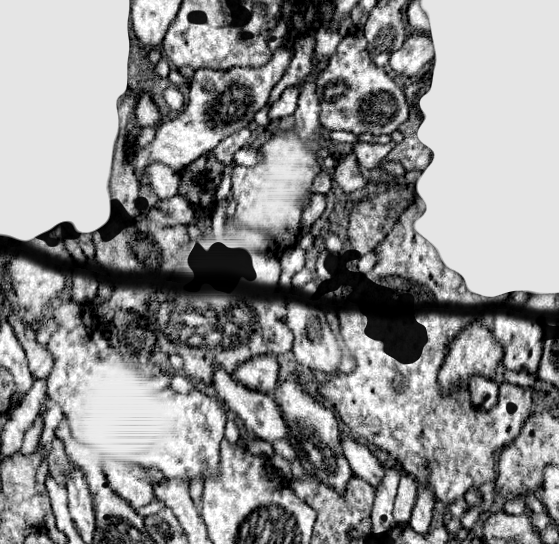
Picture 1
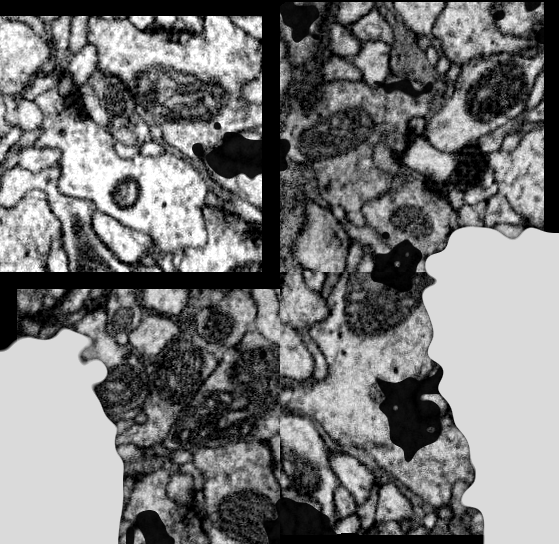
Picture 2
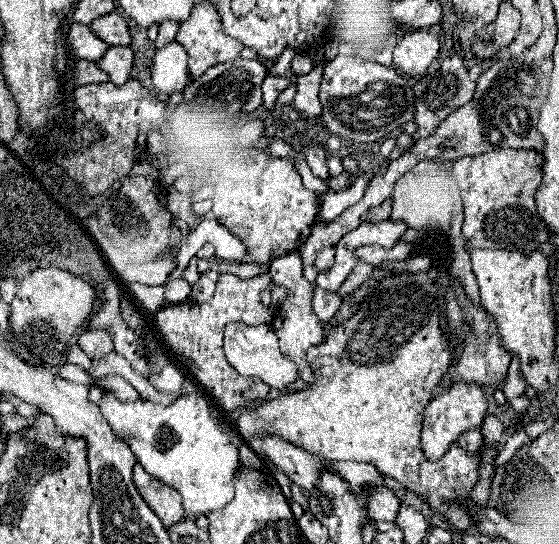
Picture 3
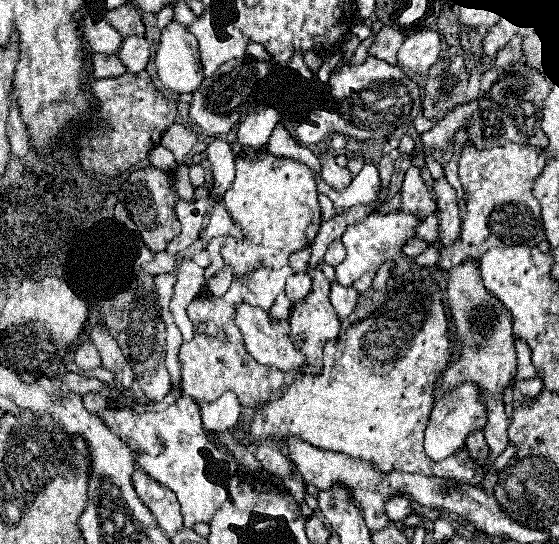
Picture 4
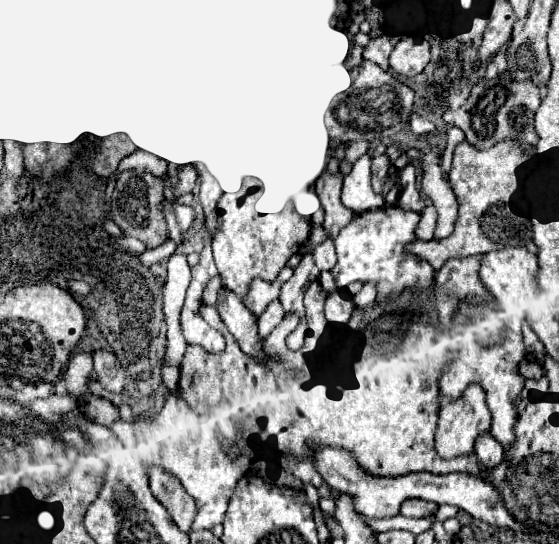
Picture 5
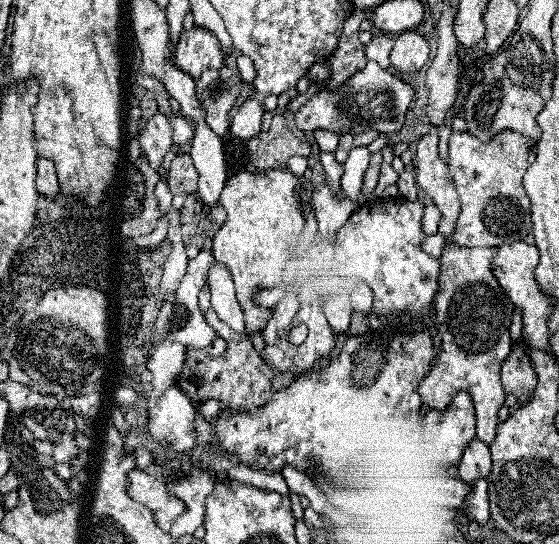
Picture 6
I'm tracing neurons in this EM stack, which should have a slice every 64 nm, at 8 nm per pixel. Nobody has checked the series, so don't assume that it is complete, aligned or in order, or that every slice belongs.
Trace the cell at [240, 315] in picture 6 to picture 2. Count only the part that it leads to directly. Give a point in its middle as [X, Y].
[289, 358]

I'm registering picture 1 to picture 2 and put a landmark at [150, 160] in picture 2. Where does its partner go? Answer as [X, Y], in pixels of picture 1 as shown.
[172, 393]

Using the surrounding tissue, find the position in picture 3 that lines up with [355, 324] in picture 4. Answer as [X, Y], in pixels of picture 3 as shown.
[341, 334]

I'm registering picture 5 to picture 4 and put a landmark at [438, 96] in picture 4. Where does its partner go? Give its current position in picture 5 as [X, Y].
[429, 99]

